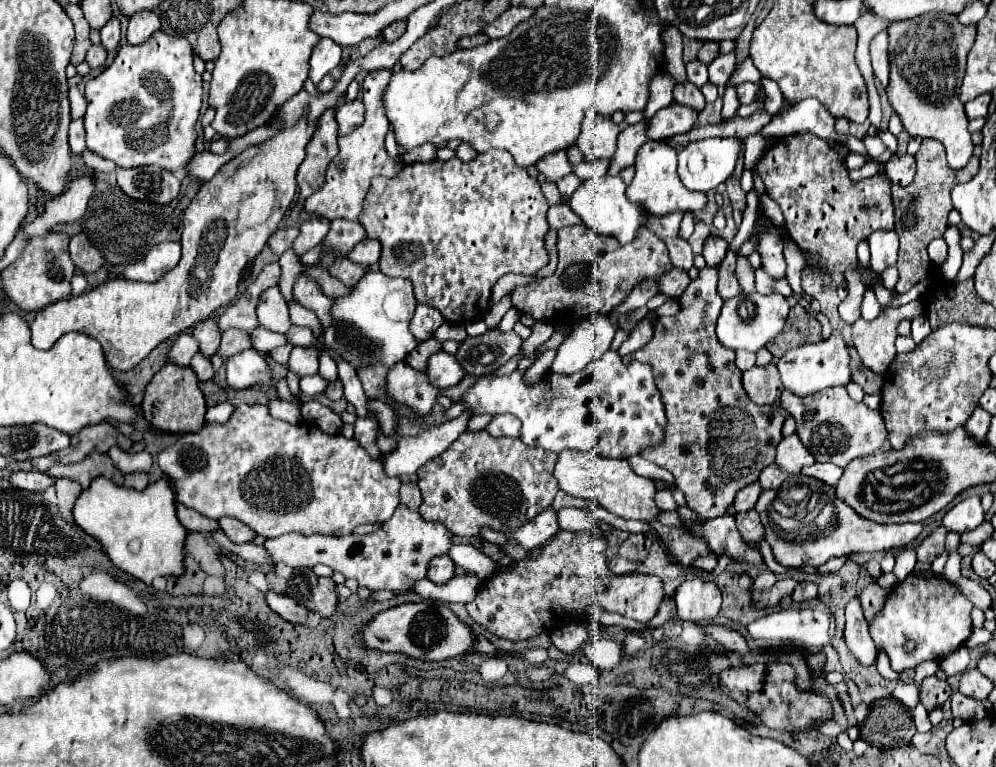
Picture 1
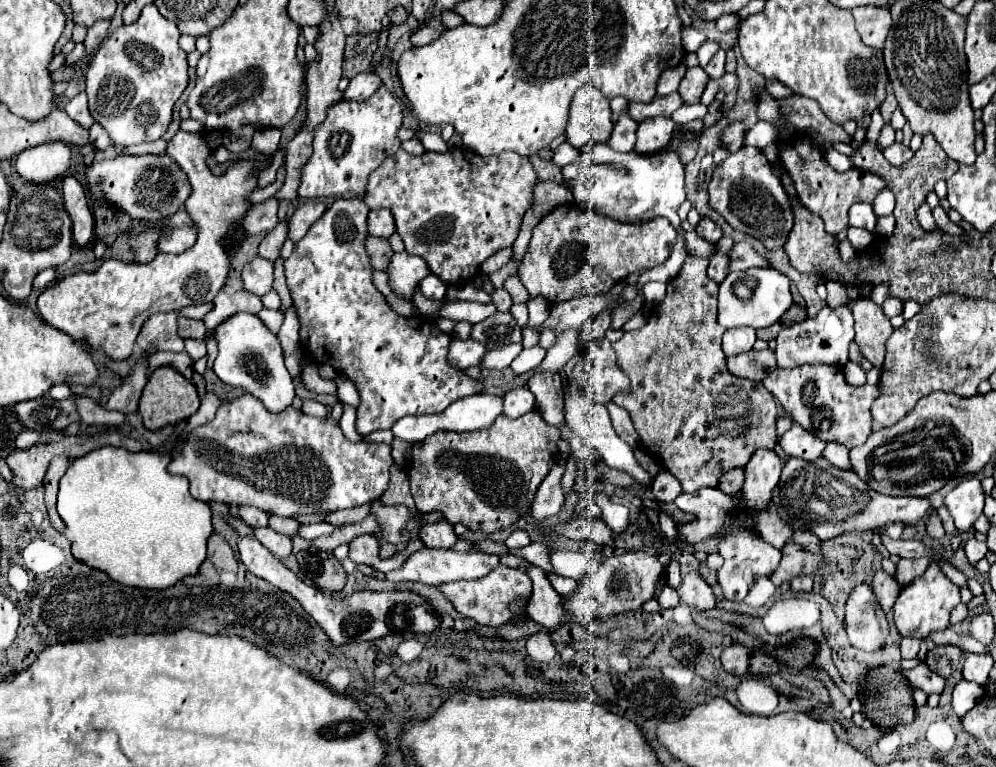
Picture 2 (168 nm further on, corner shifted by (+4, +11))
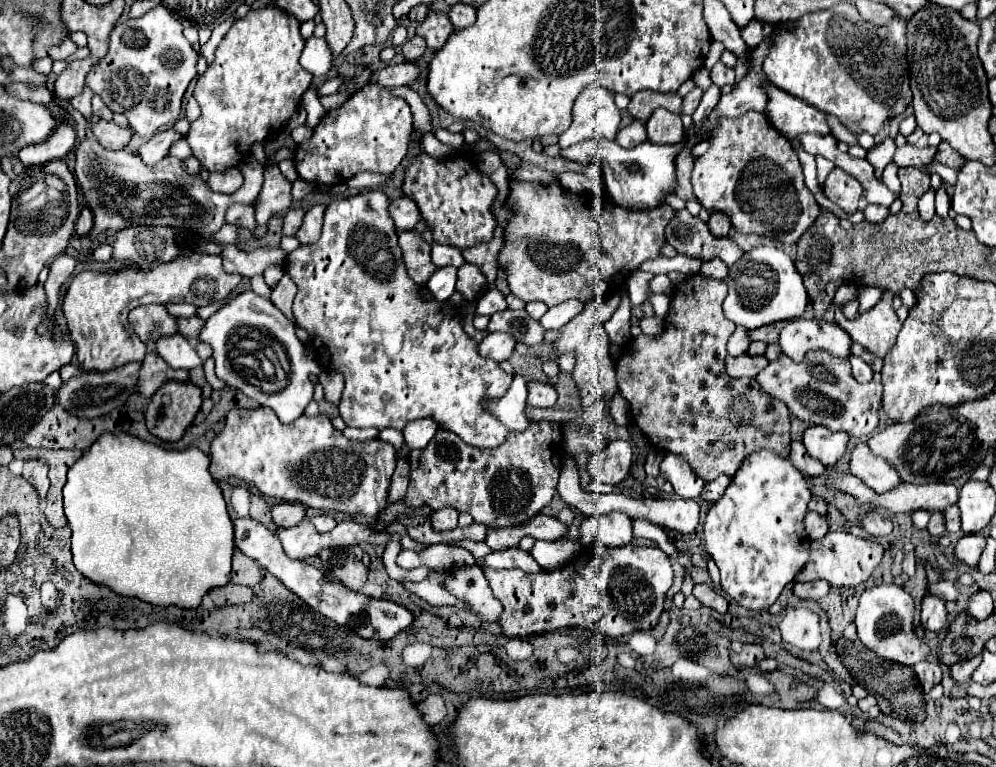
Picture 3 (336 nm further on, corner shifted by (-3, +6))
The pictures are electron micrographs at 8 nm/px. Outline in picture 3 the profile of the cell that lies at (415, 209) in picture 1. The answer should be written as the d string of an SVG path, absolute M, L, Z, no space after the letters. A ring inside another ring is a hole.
M424 152L416 154L406 166L402 194L416 202L436 244L454 246L464 252L494 238L496 216L492 214L492 204L498 190L494 182L478 170L478 162L472 156L434 160Z

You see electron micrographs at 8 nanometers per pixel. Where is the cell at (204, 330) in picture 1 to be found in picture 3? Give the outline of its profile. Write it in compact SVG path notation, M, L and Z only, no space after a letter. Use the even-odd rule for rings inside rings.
M188 318L188 320L178 320L178 328L180 328L180 334L186 338L186 340L196 340L204 328L204 320L202 318Z

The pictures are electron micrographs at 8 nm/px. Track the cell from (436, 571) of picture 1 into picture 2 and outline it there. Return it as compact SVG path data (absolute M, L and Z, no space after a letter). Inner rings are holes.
M435 521L427 523L419 531L425 547L437 547L437 549L451 549L451 545L457 541L457 535L453 531L453 525L449 521Z

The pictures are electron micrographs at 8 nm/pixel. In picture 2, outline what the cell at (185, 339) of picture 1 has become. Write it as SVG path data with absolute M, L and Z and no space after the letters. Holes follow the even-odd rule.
M175 311L149 315L137 335L137 345L147 351L173 351L179 353L185 349L183 339L177 333L177 317Z

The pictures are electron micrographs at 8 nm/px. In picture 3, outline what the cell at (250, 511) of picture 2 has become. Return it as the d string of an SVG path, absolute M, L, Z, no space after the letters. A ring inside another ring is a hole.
M288 502L276 504L272 508L272 520L278 528L292 528L304 520L304 506L288 504Z

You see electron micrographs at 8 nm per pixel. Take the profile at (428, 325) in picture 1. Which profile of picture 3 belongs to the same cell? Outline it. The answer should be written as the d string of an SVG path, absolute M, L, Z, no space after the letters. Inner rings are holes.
M444 266L442 270L436 270L430 276L430 282L426 284L426 288L434 294L436 300L448 300L454 292L456 286L456 268L454 266Z

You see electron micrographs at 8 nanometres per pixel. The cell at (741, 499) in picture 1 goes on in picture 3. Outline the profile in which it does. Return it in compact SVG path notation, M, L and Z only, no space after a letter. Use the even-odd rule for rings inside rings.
M718 476L714 482L710 482L706 486L706 500L708 502L718 502L718 498L722 498L722 494L732 484L732 480L734 480L732 476Z

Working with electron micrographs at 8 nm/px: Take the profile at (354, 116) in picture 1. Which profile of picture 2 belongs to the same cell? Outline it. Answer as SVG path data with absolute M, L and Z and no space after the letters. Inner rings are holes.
M371 71L371 73L359 73L351 79L347 91L343 93L345 99L355 99L355 101L365 101L369 99L379 87L383 85L383 79Z

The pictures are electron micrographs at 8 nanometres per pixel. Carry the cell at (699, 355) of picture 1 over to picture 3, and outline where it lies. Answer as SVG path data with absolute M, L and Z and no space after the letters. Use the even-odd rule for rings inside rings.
M700 274L688 276L684 282L674 286L670 308L664 322L664 332L660 336L640 334L632 338L624 346L624 352L616 362L618 388L624 400L630 404L630 412L636 426L648 436L648 440L660 452L672 452L684 456L694 474L706 482L716 480L720 474L734 476L740 470L742 462L756 452L756 448L768 444L768 436L770 436L770 448L778 456L788 458L790 452L790 412L786 404L764 394L758 380L730 378L724 368L726 342L736 328L722 314L724 298L726 298L724 280L704 278ZM748 426L760 428L762 436L750 434Z

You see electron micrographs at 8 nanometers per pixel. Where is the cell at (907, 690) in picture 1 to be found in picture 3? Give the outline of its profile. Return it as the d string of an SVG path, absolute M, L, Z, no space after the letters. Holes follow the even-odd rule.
M980 656L972 658L972 660L968 660L968 662L960 662L960 664L950 666L950 670L948 670L950 680L952 680L956 686L962 686L962 684L970 682L970 676L972 676L972 672L976 670L978 662L980 662Z

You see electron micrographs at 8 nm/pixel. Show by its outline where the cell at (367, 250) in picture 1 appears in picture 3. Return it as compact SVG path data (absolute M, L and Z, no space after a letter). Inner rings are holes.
M396 198L392 204L390 204L390 218L394 220L394 226L396 230L412 230L416 224L418 224L418 210L414 206L414 202L410 202L410 198Z

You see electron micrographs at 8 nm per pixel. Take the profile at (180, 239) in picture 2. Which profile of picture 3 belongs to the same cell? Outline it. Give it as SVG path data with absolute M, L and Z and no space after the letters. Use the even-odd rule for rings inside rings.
M224 224L222 228L220 228L220 232L218 234L214 234L214 238L212 238L212 242L214 244L218 244L218 242L222 242L222 244L232 244L234 240L236 240L236 232L238 232L238 228L236 226L230 226L230 224Z

